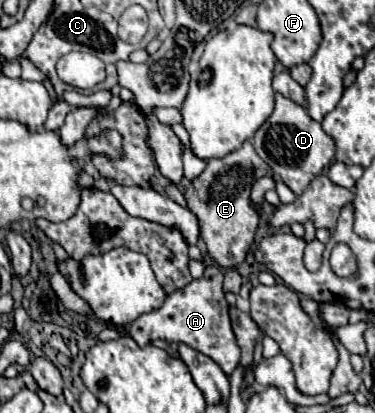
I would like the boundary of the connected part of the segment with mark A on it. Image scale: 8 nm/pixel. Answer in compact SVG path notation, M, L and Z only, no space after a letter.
M208 265L200 279L194 279L188 287L170 293L164 305L156 311L140 315L130 325L130 337L140 345L148 345L154 339L186 343L192 349L212 357L226 375L230 375L240 363L240 347L236 347L236 335L232 335L232 325L228 317L228 303L222 291L224 271L216 265Z

